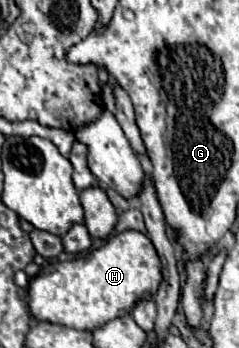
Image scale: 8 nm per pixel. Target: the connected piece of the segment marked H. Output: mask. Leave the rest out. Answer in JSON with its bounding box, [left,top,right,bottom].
[28,231,160,331]

